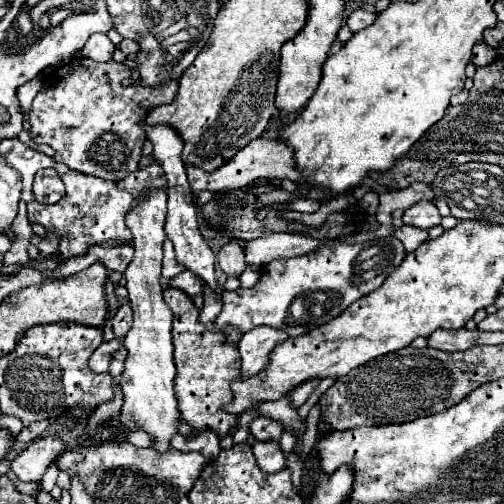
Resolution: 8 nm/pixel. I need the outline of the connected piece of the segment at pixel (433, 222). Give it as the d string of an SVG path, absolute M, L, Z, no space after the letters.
M421 200L417 204L413 204L411 208L407 208L401 216L403 224L411 224L423 230L429 230L431 226L437 226L441 222L441 214L437 210L437 206L429 200Z

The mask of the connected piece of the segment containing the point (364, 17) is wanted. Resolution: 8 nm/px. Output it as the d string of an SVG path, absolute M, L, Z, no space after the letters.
M353 10L353 12L347 16L347 26L351 28L351 32L359 32L359 30L371 26L375 20L377 20L377 14L375 14L375 12Z

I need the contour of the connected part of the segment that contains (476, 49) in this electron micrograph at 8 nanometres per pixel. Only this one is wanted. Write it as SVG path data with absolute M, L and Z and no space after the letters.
M481 40L479 44L473 46L473 62L475 62L475 66L485 66L485 64L493 62L495 58L497 58L495 52L485 44L485 40Z

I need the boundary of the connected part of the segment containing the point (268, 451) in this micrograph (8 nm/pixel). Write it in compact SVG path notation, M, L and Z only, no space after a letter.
M255 442L253 454L257 458L257 466L265 474L275 474L285 468L285 460L283 460L283 452L279 448L279 442Z

